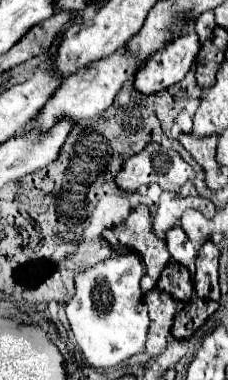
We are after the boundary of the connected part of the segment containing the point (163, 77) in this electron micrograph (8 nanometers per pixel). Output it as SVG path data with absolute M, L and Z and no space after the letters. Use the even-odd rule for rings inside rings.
M195 32L179 36L135 74L135 90L143 96L151 96L175 86L189 72L199 48Z

